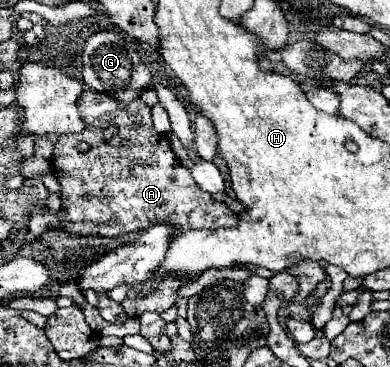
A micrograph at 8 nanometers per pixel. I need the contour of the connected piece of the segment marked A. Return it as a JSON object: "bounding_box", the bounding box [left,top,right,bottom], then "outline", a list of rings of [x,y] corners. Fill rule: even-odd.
{"bounding_box":[52,90,238,236],"outline":[[[84,90],[80,94],[80,114],[84,116],[86,128],[80,134],[64,134],[58,138],[54,148],[52,170],[60,182],[62,194],[62,230],[70,236],[118,236],[128,232],[138,232],[150,224],[176,224],[180,230],[216,230],[230,228],[238,224],[238,214],[234,214],[224,202],[216,202],[208,192],[196,188],[188,168],[184,168],[170,148],[170,140],[156,132],[150,116],[150,106],[140,98],[128,106],[116,102],[104,92]],[[108,126],[116,126],[118,134],[108,142],[102,140],[102,134]],[[78,142],[86,142],[90,150],[80,154],[76,150]]]}

